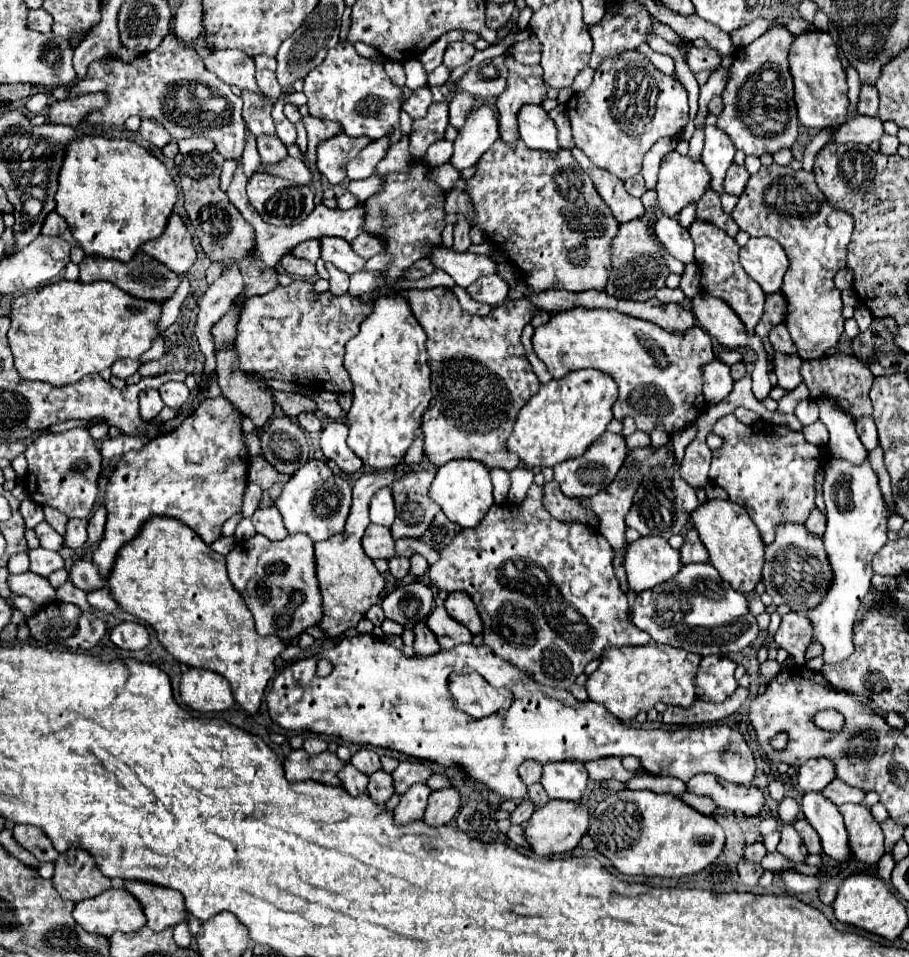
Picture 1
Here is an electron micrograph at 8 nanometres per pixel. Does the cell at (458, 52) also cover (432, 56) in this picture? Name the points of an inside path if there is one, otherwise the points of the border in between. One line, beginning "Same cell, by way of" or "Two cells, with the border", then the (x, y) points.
Two cells, with the border (443, 64), (445, 51), (451, 43), (465, 42), (473, 44)

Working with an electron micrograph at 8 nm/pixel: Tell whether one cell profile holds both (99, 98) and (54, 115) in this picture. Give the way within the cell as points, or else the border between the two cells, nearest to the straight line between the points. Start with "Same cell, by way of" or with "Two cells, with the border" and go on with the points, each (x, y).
Same cell, by way of (74, 111), (57, 111)

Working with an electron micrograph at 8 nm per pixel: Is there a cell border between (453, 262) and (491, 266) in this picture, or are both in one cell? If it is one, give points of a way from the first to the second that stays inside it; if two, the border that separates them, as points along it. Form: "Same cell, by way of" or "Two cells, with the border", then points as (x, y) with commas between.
Same cell, by way of (470, 268)

